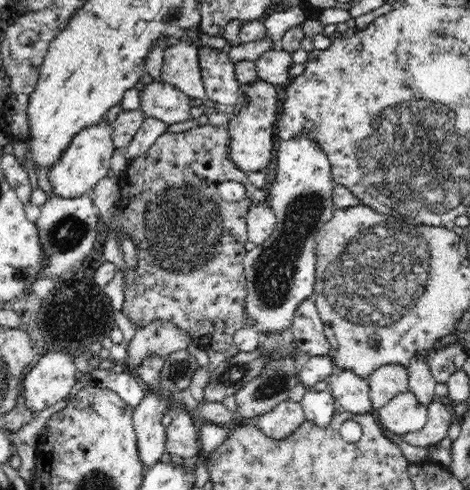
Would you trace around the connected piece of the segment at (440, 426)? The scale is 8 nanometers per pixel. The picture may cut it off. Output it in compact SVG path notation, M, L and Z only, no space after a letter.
M431 402L427 404L427 421L425 425L417 431L406 433L400 437L399 441L406 441L413 447L429 447L437 444L448 433L448 427L452 424L453 415L441 402Z

